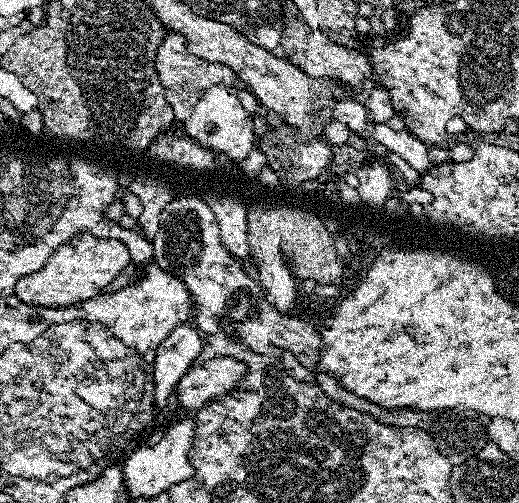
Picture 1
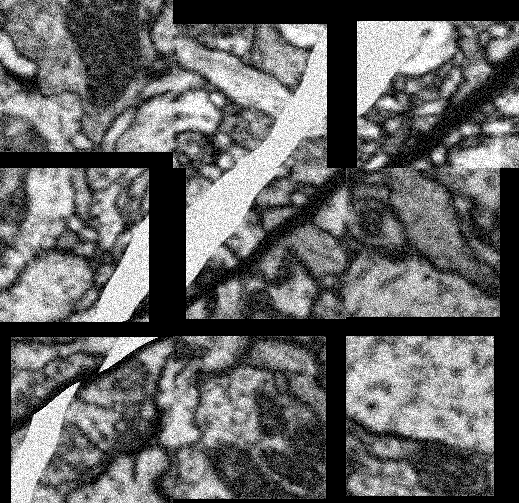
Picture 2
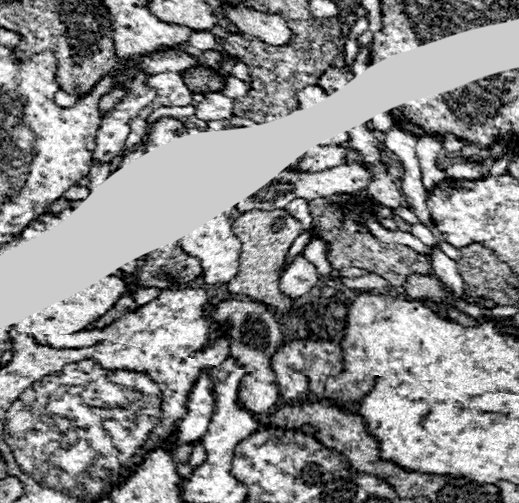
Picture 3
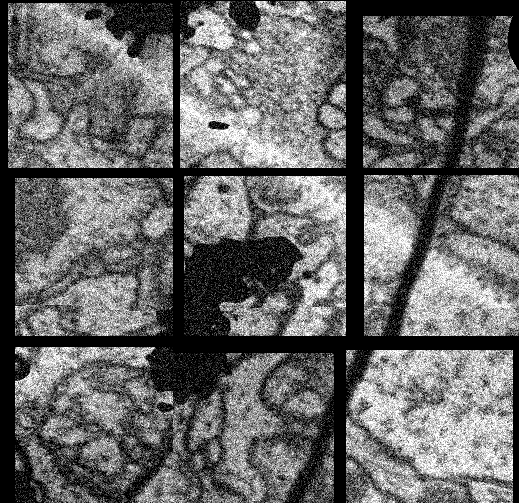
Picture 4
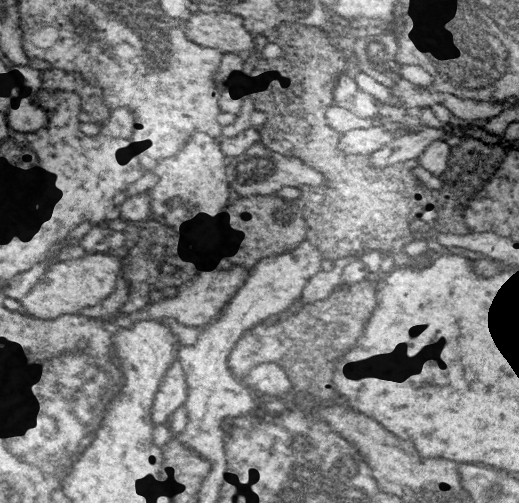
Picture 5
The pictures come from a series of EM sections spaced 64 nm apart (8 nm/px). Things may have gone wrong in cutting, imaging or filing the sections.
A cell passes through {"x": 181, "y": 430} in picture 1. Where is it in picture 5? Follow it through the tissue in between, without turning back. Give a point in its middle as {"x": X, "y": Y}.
{"x": 214, "y": 397}

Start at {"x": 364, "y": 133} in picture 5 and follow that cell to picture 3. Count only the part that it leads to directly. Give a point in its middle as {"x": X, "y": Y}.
{"x": 318, "y": 159}

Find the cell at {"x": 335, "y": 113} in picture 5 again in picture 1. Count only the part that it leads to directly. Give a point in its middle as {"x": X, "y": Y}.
{"x": 338, "y": 133}

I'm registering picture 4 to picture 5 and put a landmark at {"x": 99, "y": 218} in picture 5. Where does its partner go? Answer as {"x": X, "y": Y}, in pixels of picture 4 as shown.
{"x": 115, "y": 239}

